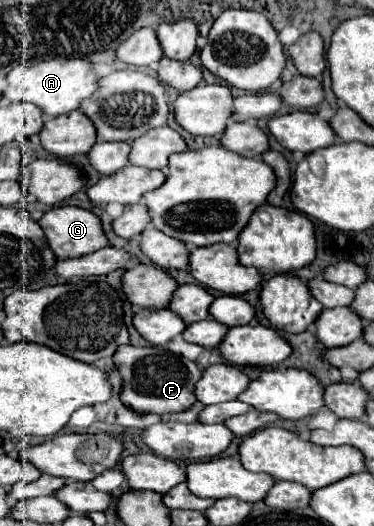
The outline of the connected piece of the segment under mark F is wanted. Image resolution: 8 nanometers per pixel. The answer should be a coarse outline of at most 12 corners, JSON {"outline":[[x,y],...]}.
{"outline":[[118,346],[120,400],[136,412],[190,408],[196,362],[158,346]]}

